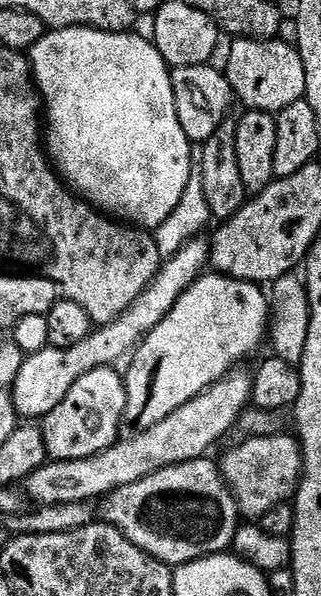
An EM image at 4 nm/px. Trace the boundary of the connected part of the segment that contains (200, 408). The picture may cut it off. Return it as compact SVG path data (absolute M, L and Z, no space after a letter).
M235 368L226 374L216 384L209 386L204 392L200 392L192 400L188 400L172 416L164 416L160 424L152 424L146 432L119 437L104 452L96 452L96 456L88 456L82 460L64 460L55 462L47 460L36 472L32 472L26 477L24 483L24 493L38 506L55 506L56 504L70 504L72 502L93 501L105 499L113 490L124 488L128 484L136 484L136 480L144 480L156 472L160 472L169 466L191 462L197 458L207 457L211 453L210 449L221 440L222 436L234 425L239 423L242 411L251 405L254 393L254 376L246 368Z

